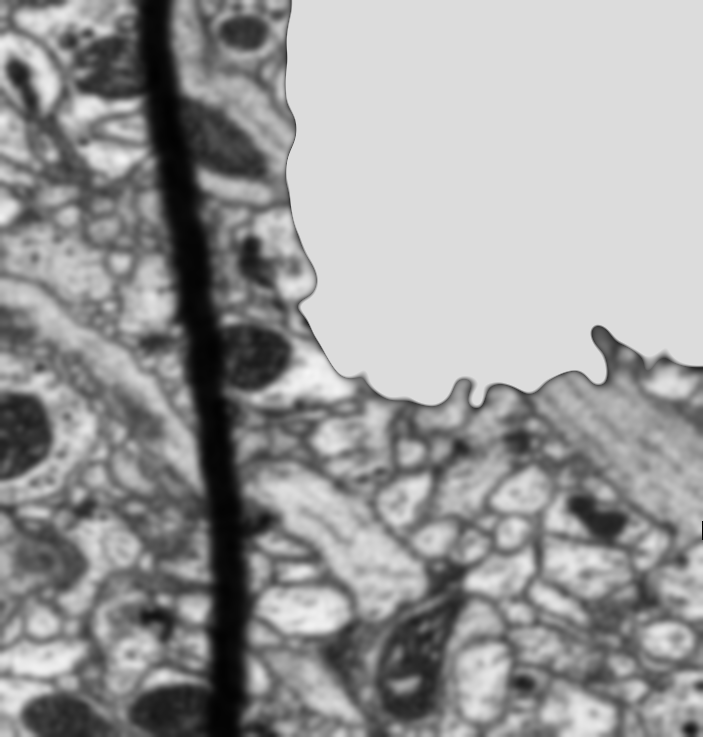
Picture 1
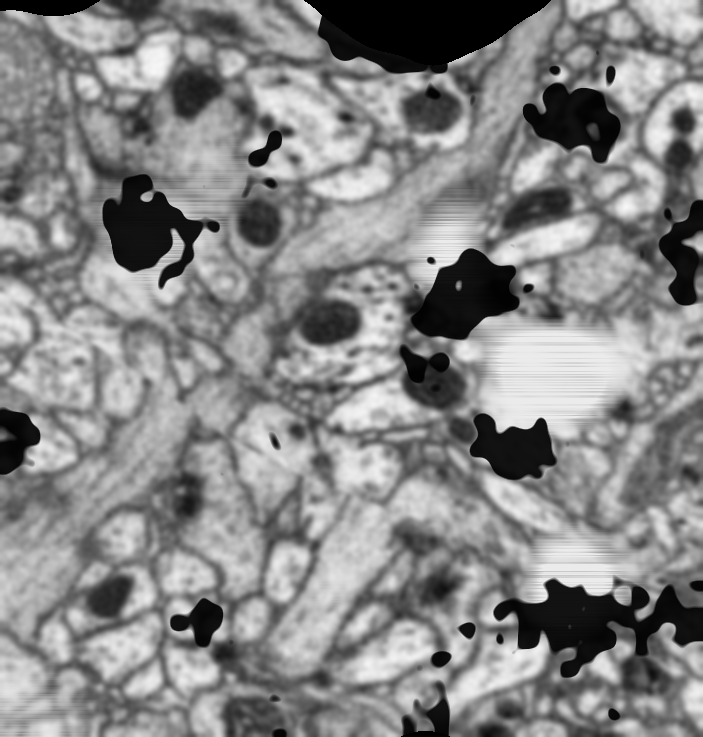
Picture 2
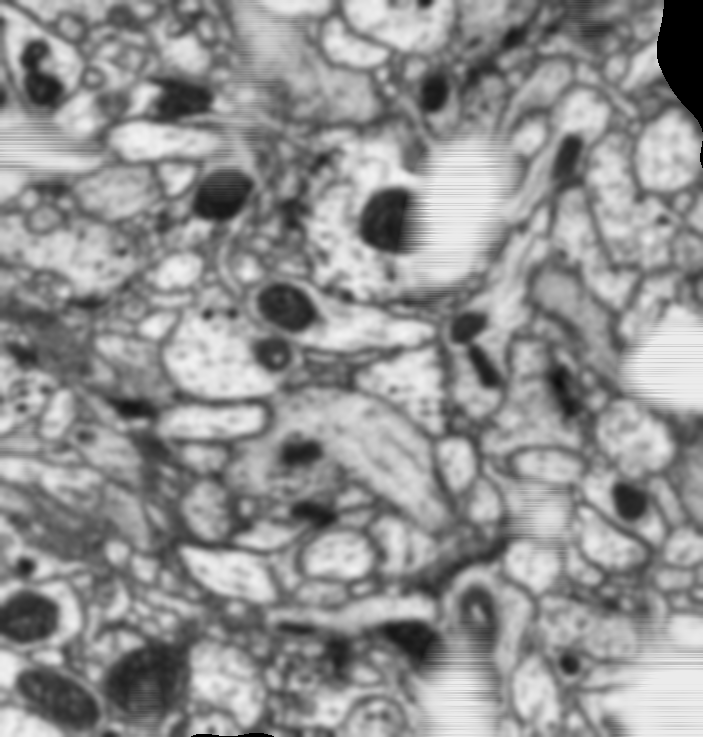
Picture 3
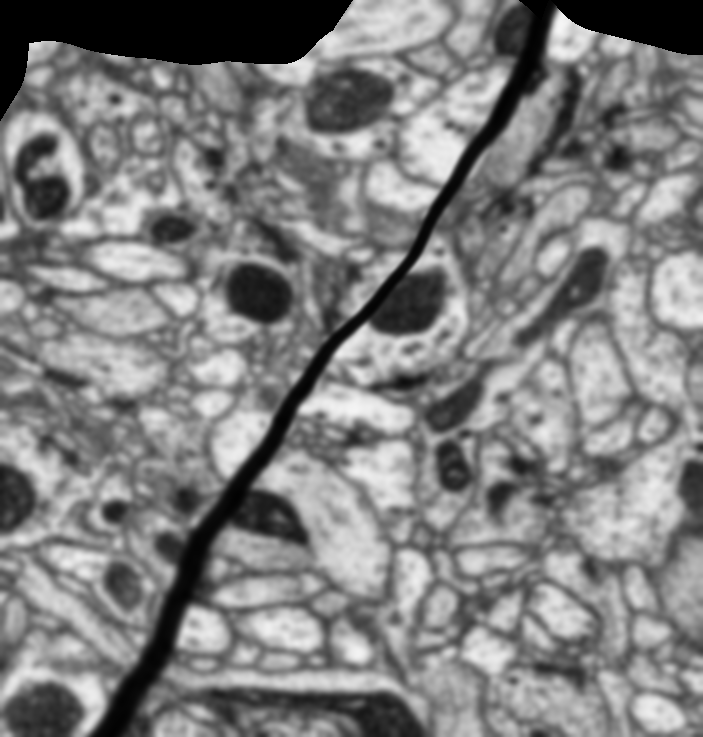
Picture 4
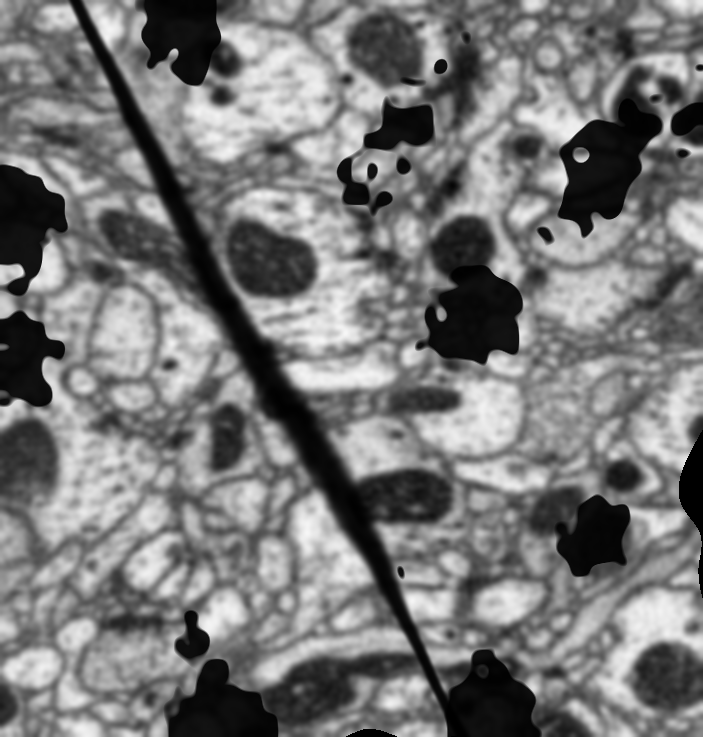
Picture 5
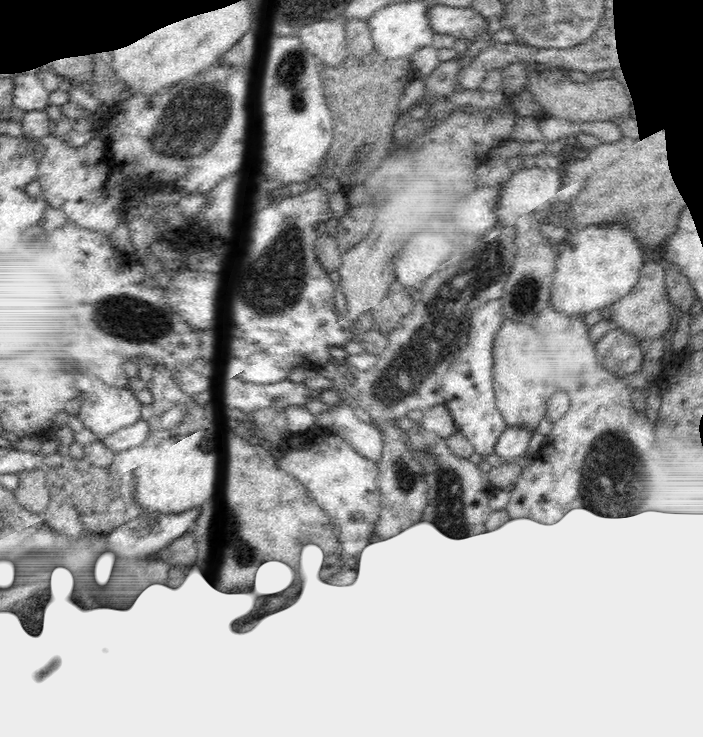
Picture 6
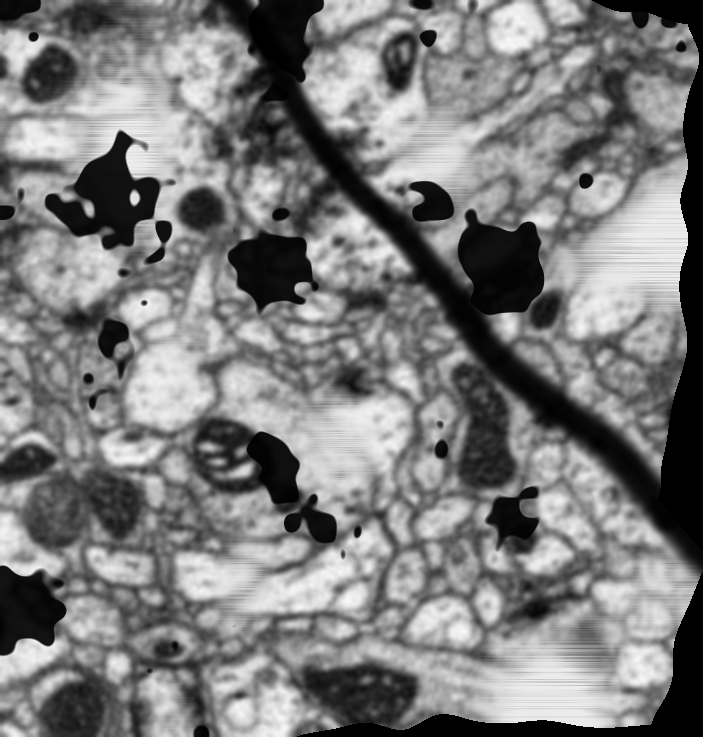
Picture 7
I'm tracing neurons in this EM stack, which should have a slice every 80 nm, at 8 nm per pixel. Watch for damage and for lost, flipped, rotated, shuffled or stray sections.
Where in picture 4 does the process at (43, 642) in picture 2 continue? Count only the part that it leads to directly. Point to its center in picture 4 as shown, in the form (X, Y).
(647, 634)

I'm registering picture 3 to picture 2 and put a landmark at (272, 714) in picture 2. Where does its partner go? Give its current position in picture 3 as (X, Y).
(463, 596)

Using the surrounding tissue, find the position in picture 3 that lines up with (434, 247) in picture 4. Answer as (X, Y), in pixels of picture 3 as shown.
(408, 133)

